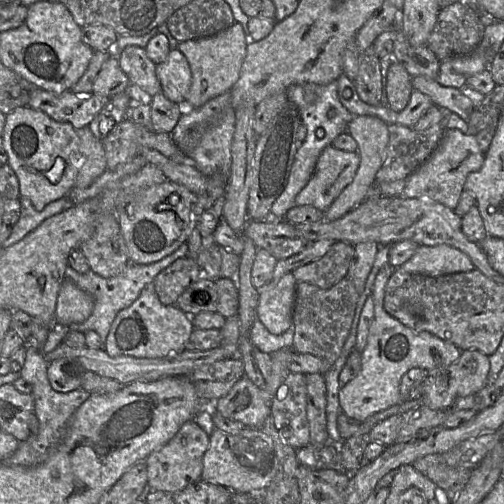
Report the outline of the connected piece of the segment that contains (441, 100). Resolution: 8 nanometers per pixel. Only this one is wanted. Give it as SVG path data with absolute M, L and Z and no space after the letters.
M425 76L412 77L412 87L425 95L447 113L456 113L465 121L475 109L471 100L460 89L444 87L435 79Z

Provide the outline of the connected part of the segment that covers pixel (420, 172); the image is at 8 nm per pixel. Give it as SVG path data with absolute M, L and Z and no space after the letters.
M447 129L434 153L406 179L402 196L425 198L455 210L467 176L482 168L485 154L474 135L466 135L459 129Z

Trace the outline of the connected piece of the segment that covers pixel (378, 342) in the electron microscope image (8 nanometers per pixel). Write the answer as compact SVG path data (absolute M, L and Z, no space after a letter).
M389 263L378 272L372 295L374 319L370 325L367 345L361 353L361 370L350 382L340 388L341 411L349 418L363 420L402 403L400 385L402 377L411 369L429 372L449 366L459 359L462 350L454 344L427 331L415 331L389 315L384 308L386 285L395 267Z

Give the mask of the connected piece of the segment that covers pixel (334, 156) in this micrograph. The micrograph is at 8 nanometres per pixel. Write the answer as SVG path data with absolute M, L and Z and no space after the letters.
M327 146L319 155L305 187L295 198L295 206L310 205L323 212L353 181L360 165L357 152Z

